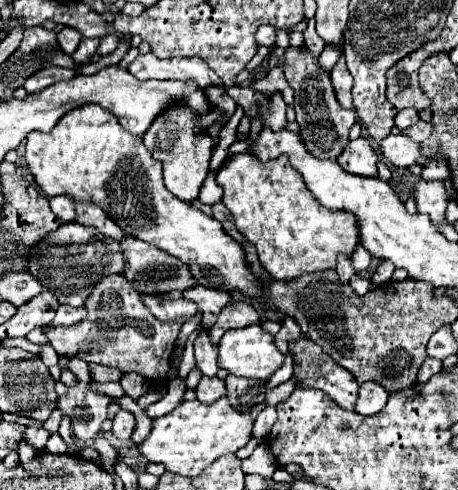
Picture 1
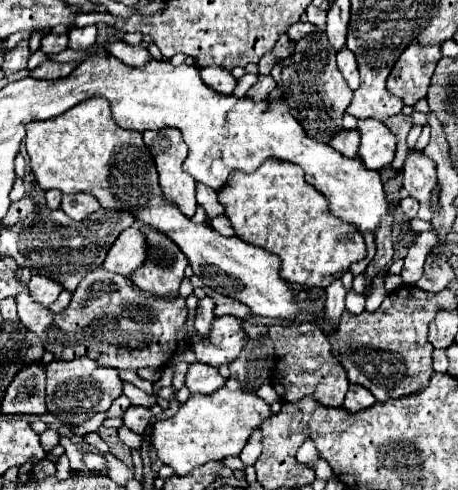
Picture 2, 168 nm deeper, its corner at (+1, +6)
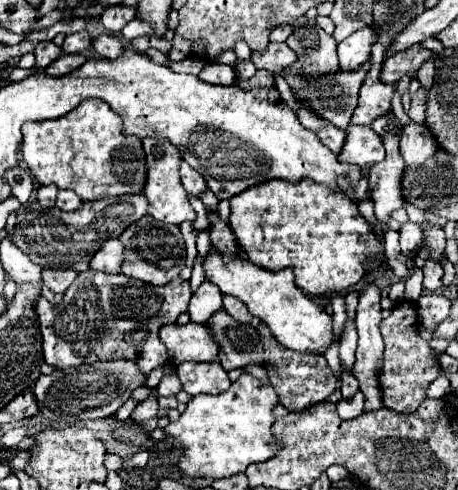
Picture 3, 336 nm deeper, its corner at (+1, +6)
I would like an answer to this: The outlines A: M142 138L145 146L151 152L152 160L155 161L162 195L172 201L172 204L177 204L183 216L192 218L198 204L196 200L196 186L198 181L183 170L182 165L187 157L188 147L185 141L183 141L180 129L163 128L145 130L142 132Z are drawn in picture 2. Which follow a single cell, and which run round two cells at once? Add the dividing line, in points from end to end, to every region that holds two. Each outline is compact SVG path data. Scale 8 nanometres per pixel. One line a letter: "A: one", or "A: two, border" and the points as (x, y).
A: one

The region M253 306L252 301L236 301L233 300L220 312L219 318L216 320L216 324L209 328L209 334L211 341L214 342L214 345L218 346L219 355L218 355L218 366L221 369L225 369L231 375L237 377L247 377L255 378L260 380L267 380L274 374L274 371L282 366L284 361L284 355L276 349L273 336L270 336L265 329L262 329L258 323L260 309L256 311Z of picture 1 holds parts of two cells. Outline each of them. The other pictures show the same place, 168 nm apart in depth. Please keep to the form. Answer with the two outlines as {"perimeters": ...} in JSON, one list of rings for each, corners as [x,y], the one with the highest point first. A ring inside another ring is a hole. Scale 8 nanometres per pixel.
{"perimeters":[[[[233,300],[220,312],[216,324],[209,328],[211,341],[214,345],[218,345],[220,339],[228,329],[238,329],[258,322],[260,309],[256,311],[252,301],[236,301]]],[[[258,322],[238,329],[228,329],[217,346],[219,368],[237,377],[267,380],[284,361],[284,355],[274,345],[273,336],[262,329]]]]}

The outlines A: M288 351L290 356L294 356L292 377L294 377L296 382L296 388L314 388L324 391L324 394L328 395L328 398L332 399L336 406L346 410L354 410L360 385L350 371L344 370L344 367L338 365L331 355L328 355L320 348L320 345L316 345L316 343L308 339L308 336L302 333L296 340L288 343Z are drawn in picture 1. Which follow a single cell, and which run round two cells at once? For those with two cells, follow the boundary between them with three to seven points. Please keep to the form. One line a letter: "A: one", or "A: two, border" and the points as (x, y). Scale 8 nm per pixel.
A: one

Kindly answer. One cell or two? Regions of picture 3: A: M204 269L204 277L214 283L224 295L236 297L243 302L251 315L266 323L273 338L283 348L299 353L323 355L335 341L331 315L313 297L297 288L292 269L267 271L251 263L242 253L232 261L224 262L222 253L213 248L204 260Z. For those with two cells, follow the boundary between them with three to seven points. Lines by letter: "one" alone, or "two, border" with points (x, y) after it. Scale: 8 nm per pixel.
A: one

